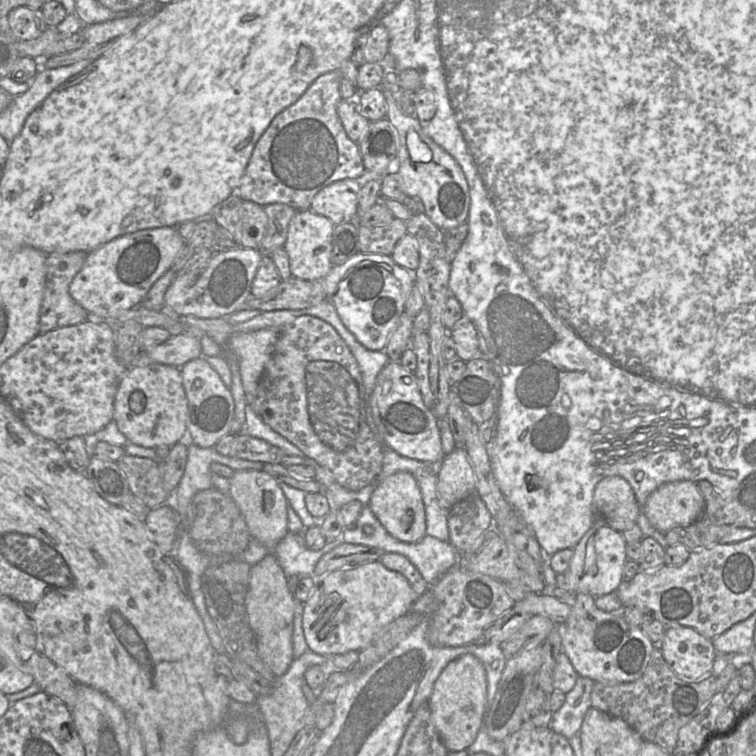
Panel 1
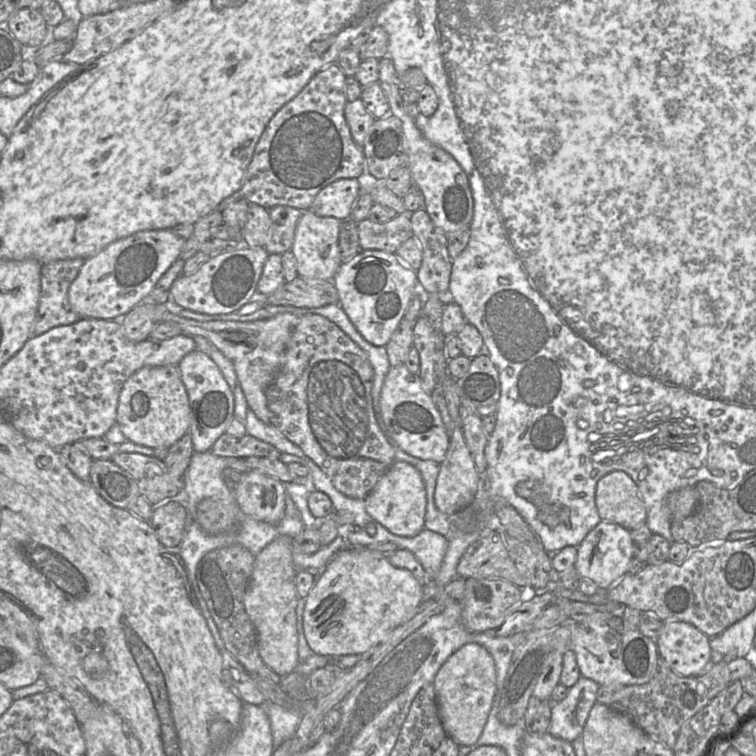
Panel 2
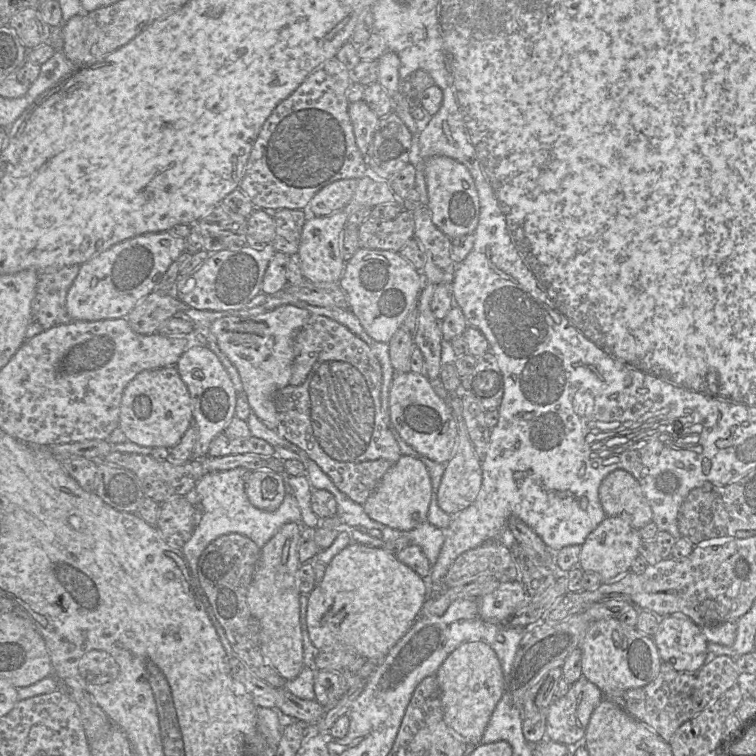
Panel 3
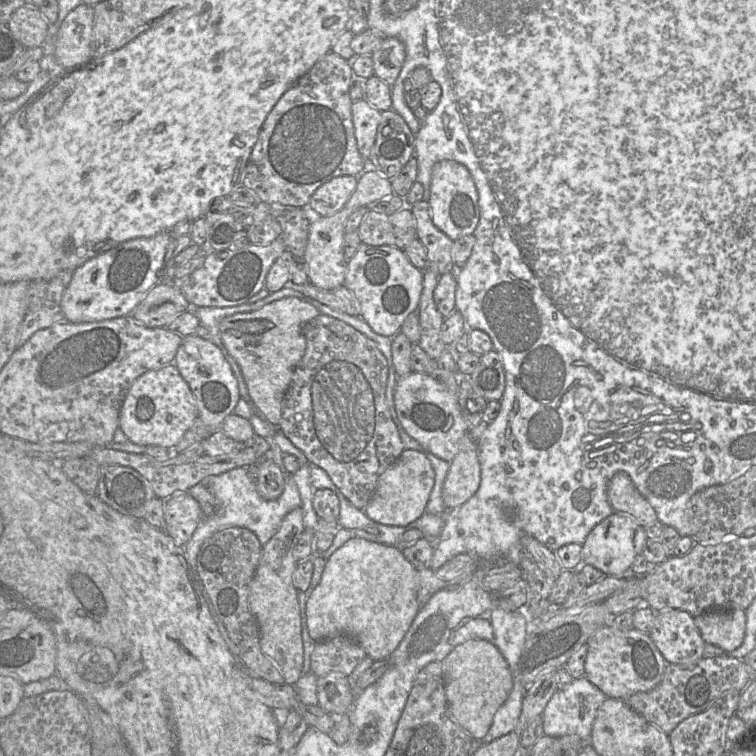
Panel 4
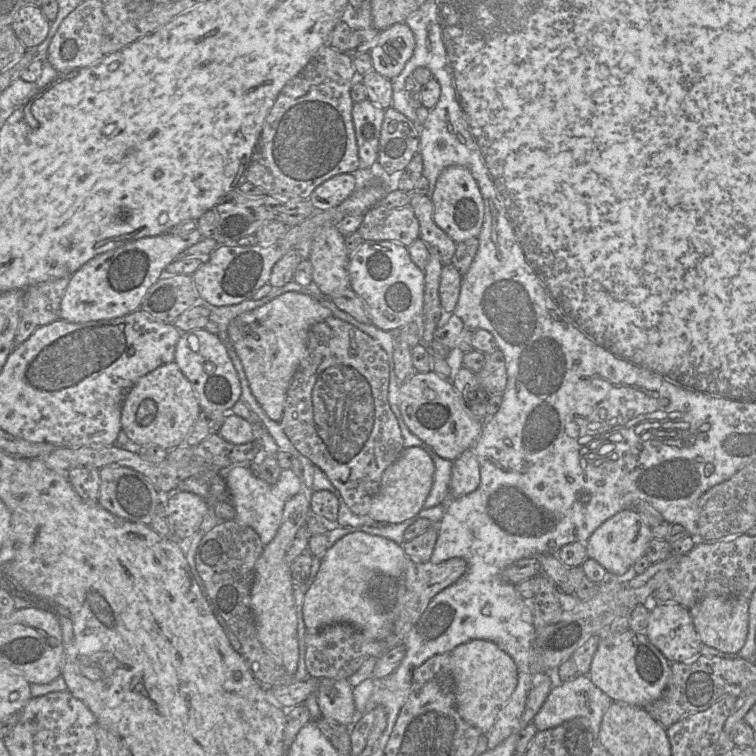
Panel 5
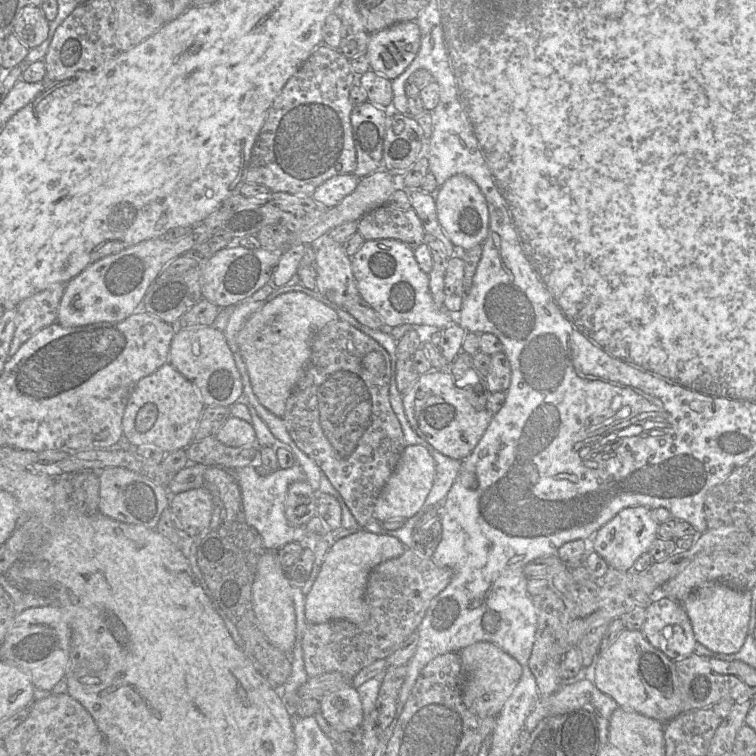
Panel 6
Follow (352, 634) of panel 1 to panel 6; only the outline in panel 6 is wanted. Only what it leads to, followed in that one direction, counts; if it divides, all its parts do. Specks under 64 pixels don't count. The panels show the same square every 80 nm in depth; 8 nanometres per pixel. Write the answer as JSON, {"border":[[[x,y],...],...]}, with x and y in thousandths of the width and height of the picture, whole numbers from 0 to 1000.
{"border":[[[480,700],[438,720],[421,762],[403,788],[406,824],[426,825],[444,819],[456,819],[466,824],[485,823],[488,806],[483,796],[483,779],[488,758],[500,746],[530,735],[536,726],[520,709],[496,706]]]}

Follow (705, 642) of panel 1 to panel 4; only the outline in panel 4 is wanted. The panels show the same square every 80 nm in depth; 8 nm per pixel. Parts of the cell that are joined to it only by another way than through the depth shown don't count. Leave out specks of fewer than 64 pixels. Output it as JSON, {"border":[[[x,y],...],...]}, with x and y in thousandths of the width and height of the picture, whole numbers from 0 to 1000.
{"border":[[[896,806],[868,810],[858,843],[881,877],[915,884],[931,870],[933,848],[910,810]]]}

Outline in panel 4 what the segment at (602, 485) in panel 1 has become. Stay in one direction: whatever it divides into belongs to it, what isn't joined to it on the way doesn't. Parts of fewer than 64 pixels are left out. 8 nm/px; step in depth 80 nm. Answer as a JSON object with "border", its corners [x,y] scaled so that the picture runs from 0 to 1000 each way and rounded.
{"border":[[[816,624],[808,632],[803,656],[812,679],[829,680],[851,697],[870,689],[864,671],[825,624]]]}

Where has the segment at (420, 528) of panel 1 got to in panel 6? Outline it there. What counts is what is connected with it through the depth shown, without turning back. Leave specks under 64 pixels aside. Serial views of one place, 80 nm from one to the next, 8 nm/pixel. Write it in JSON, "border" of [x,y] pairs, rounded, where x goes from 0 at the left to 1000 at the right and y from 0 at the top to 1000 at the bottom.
{"border":[[[558,589],[536,590],[532,603],[504,649],[493,676],[493,685],[503,690],[516,687],[540,687],[552,680],[558,672],[574,638],[575,610],[566,595]]]}

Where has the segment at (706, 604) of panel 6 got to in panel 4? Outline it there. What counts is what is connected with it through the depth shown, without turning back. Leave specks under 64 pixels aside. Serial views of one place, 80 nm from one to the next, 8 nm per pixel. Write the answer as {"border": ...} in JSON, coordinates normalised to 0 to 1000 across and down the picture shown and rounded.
{"border":[[[980,806],[934,810],[918,816],[918,824],[933,851],[948,854],[959,862],[967,862],[983,851],[987,833],[987,811]]]}

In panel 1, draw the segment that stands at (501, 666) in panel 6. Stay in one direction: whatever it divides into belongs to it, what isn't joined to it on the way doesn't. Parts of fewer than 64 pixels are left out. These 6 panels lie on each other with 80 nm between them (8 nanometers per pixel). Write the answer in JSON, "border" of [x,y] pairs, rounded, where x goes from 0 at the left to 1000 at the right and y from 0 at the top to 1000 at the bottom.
{"border":[[[612,865],[594,876],[577,898],[566,931],[575,964],[594,995],[618,992],[628,980],[639,959],[643,922],[643,888],[624,865]]]}

